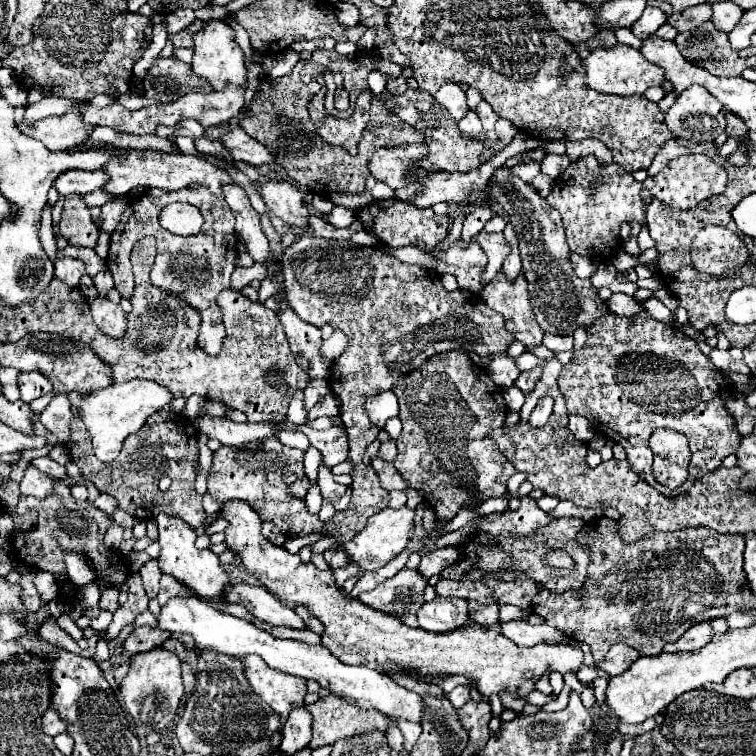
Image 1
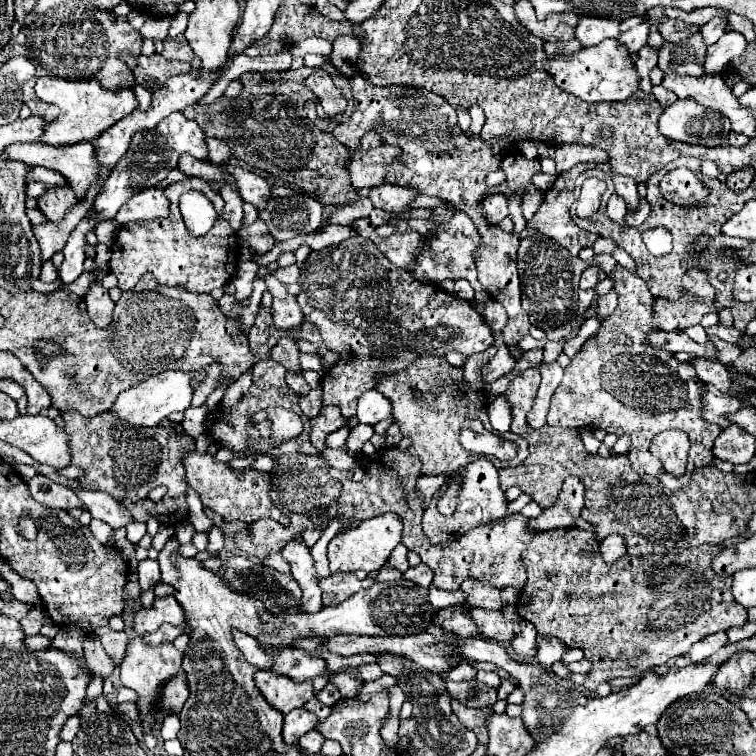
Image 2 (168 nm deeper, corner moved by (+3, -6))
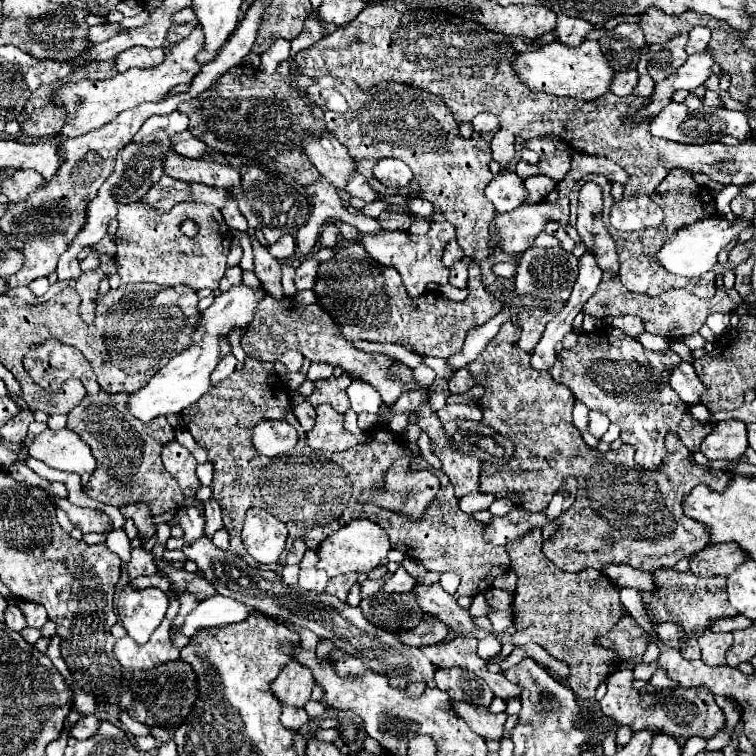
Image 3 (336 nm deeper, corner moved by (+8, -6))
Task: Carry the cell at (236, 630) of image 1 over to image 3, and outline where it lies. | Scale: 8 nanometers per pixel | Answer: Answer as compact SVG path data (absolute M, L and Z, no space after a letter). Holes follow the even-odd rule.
M126 585L118 599L118 615L122 619L122 627L138 645L150 639L150 633L154 633L154 629L162 623L166 609L168 599L160 589L136 591Z

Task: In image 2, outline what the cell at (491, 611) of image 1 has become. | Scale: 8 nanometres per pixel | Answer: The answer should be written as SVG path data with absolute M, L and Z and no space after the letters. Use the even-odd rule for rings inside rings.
M461 607L439 609L437 615L435 615L435 619L433 619L433 623L439 625L439 629L443 629L447 633L455 633L457 637L469 637L469 635L477 633L475 621Z

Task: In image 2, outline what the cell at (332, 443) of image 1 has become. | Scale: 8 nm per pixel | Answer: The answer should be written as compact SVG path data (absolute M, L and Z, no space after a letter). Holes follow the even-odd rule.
M355 425L353 431L349 433L347 441L345 441L349 453L351 453L351 455L359 455L359 453L361 453L361 445L363 445L365 441L369 441L369 439L373 437L373 433L375 433L375 431L373 431L371 425Z

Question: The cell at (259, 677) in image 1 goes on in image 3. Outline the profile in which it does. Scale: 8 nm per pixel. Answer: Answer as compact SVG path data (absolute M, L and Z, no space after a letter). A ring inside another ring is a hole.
M290 661L280 675L270 683L272 693L278 697L282 705L304 707L310 701L310 693L314 687L312 671L298 661Z

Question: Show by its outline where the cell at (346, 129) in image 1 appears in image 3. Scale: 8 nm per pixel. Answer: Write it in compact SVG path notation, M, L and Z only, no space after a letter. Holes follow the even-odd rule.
M324 76L318 79L318 83L308 87L306 93L310 101L322 107L328 131L344 147L348 147L350 157L358 163L358 173L362 173L378 193L390 193L390 189L372 175L372 169L380 159L394 157L412 169L412 193L418 191L420 199L430 201L446 221L458 225L456 239L464 249L464 255L480 265L484 289L502 301L504 307L510 307L516 293L514 277L498 277L492 271L492 255L506 251L494 243L492 219L496 209L484 197L484 189L494 177L488 169L488 163L492 161L490 143L484 139L460 137L458 123L454 121L442 97L412 89L410 85L378 83L376 87L364 91L354 81ZM338 94L344 97L344 106Z

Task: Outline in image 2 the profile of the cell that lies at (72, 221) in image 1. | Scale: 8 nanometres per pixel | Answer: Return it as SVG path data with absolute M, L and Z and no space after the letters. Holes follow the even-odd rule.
M59 187L59 189L47 189L47 193L43 193L43 197L37 199L37 205L39 205L39 211L53 223L61 221L63 215L73 209L73 205L77 203L79 199L75 197L75 193L67 187Z

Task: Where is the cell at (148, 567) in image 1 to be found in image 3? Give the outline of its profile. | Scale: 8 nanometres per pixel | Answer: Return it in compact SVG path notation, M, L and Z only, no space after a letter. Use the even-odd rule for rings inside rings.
M142 547L138 549L132 549L132 559L130 563L126 565L128 567L128 575L130 577L140 577L140 575L156 575L156 563L154 563L154 557L152 553L144 551Z

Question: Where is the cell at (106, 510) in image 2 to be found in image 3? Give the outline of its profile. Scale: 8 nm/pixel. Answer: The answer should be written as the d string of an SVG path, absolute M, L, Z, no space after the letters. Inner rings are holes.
M136 503L136 505L126 505L120 507L120 513L126 519L132 519L138 527L139 536L150 539L156 532L156 525L153 523L153 515L146 509L146 505Z

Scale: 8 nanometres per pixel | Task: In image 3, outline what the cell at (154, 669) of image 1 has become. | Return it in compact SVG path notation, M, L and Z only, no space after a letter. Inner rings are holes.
M164 619L146 645L138 645L128 635L122 637L114 645L114 655L118 663L128 671L146 671L168 661L176 661L178 649L170 641L170 621Z

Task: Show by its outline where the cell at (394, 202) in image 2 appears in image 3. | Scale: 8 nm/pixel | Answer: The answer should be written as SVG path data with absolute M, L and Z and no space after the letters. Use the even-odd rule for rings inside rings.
M354 173L354 177L350 177L350 181L346 185L346 193L354 195L354 197L360 197L366 203L376 201L376 197L378 197L378 193L368 185L368 181L360 173Z

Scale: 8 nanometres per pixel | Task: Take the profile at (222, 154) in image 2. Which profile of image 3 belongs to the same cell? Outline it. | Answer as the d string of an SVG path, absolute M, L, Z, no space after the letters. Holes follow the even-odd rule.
M190 131L180 133L178 137L174 137L174 151L178 151L184 157L192 157L192 159L202 159L206 155L206 143L202 143L200 139L196 139Z

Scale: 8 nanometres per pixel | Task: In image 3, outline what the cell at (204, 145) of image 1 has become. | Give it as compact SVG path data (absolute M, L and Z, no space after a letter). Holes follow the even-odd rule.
M174 111L168 115L154 115L154 117L146 119L144 125L138 129L138 133L132 137L132 141L118 151L114 171L110 173L106 183L98 189L98 195L94 197L94 201L90 201L84 211L84 215L86 215L84 227L76 233L72 245L60 255L60 261L56 267L58 279L78 279L80 277L80 273L82 273L80 265L78 265L80 249L86 245L98 243L106 235L108 223L116 217L120 205L142 199L148 193L148 189L160 181L160 177L164 173L164 155L168 151L172 151L172 141L170 141L172 135L186 131L186 129L188 129L188 117L184 113Z

